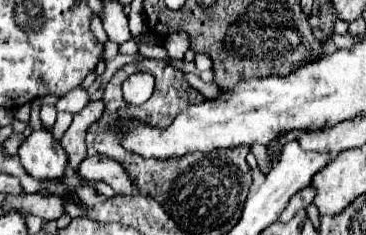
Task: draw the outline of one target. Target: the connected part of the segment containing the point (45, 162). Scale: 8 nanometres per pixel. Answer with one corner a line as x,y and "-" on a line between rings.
51,129
33,131
21,143
19,157
25,171
35,179
57,179
65,175
67,153

